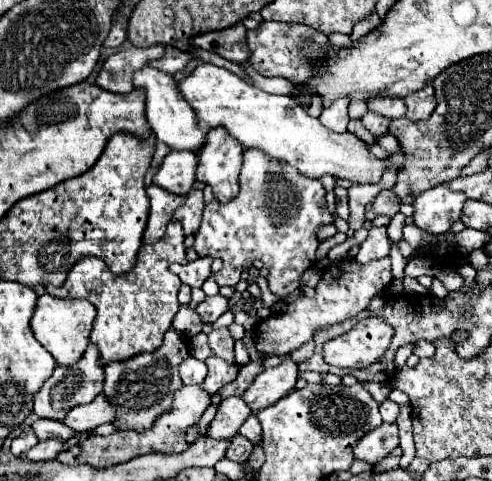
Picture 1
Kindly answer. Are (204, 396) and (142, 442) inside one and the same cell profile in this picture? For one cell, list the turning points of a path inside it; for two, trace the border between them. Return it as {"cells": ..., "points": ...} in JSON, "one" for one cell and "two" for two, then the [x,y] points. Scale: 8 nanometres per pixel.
{"cells":"one","points":[[161,425],[153,438]]}

